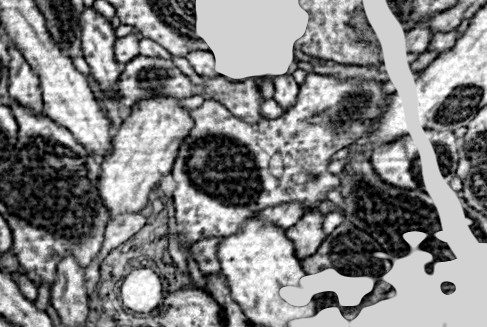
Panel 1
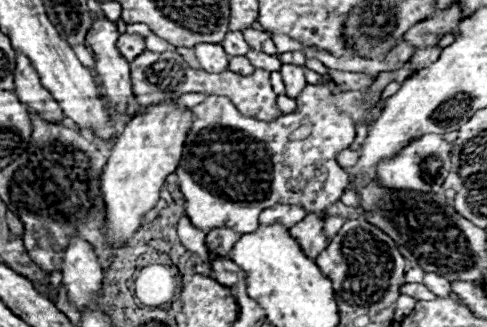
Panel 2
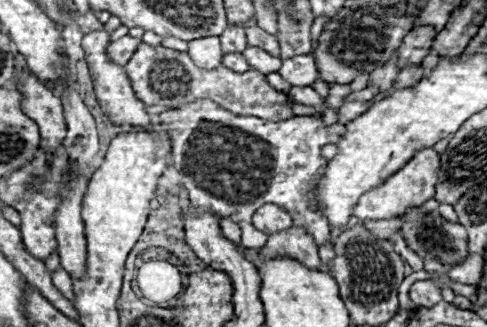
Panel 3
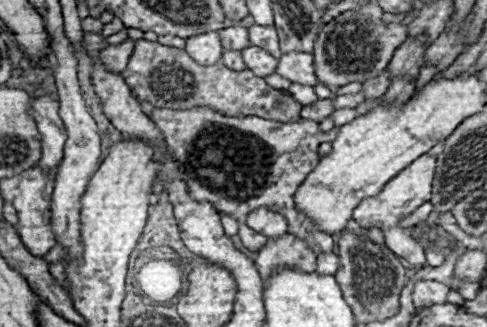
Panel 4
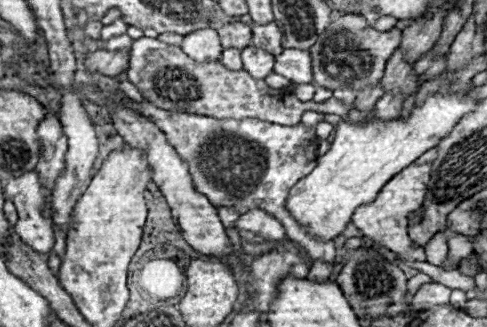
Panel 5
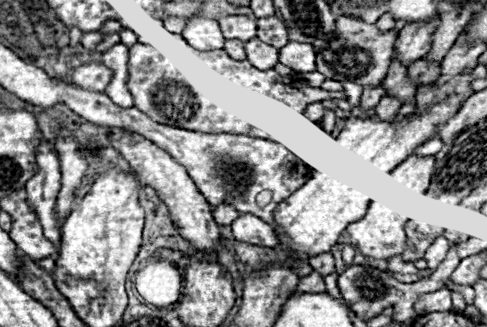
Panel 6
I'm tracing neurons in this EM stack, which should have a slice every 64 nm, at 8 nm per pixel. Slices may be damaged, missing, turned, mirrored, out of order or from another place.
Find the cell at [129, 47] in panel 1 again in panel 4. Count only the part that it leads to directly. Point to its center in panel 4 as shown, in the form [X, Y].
[115, 59]

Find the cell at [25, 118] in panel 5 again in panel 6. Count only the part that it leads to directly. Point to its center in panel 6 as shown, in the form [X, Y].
[3, 146]

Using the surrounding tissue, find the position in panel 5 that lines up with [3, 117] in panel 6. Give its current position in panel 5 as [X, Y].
[11, 105]

